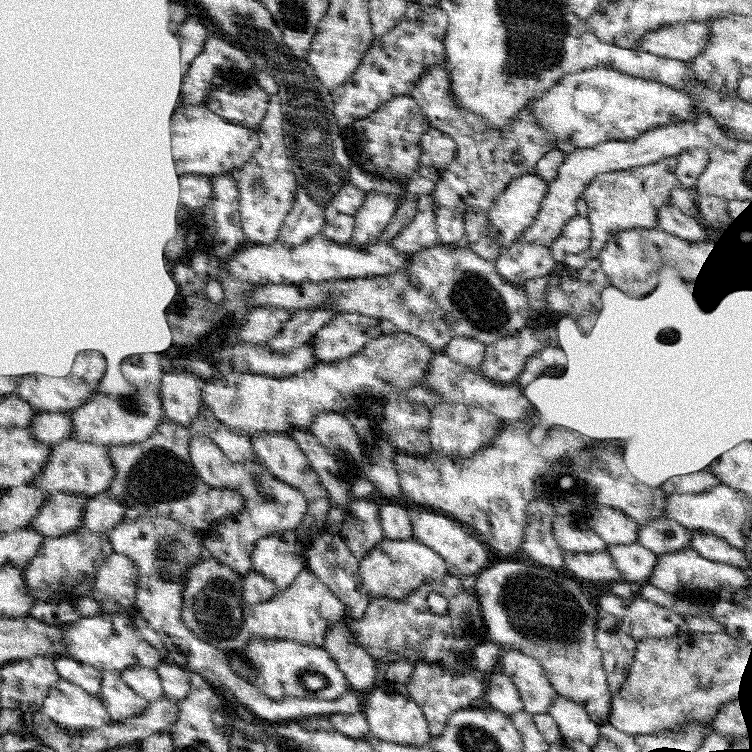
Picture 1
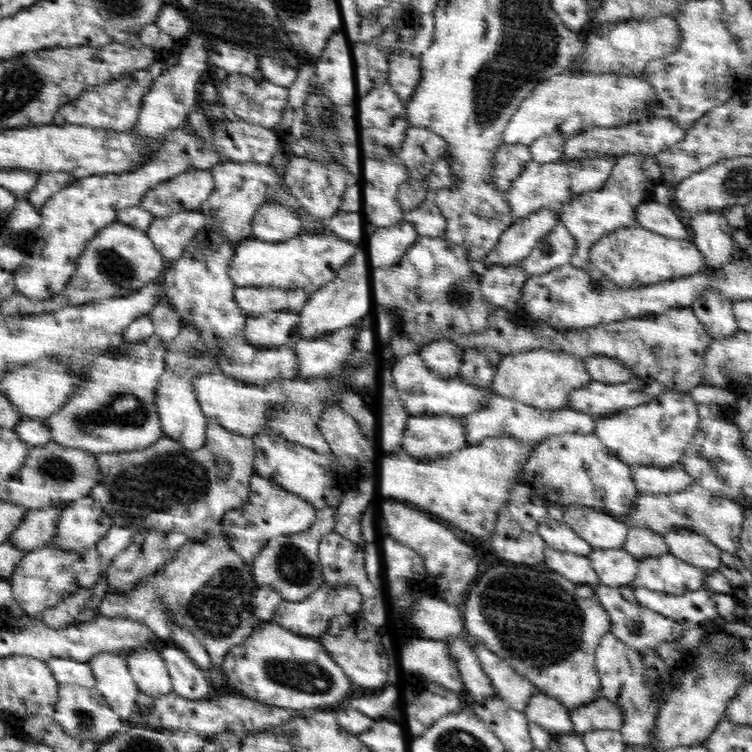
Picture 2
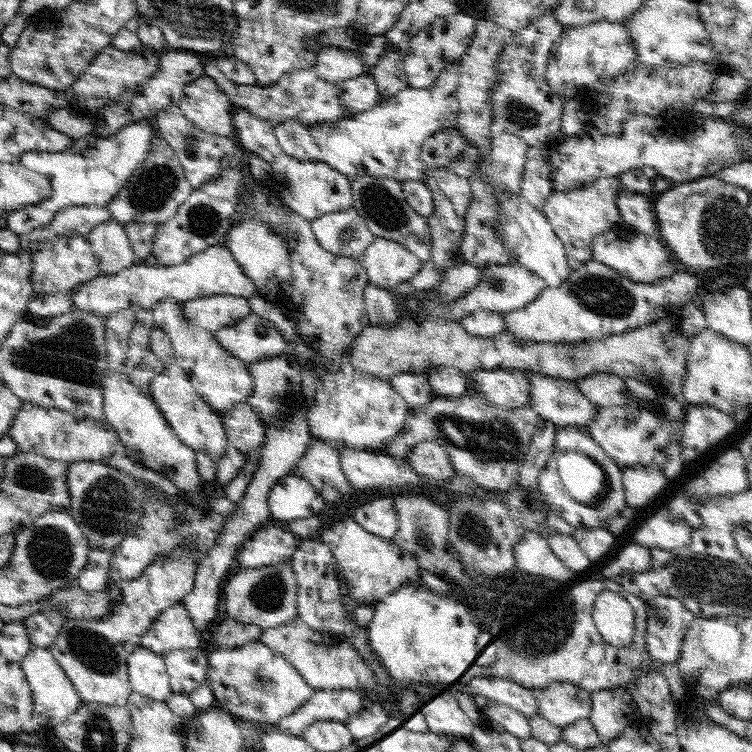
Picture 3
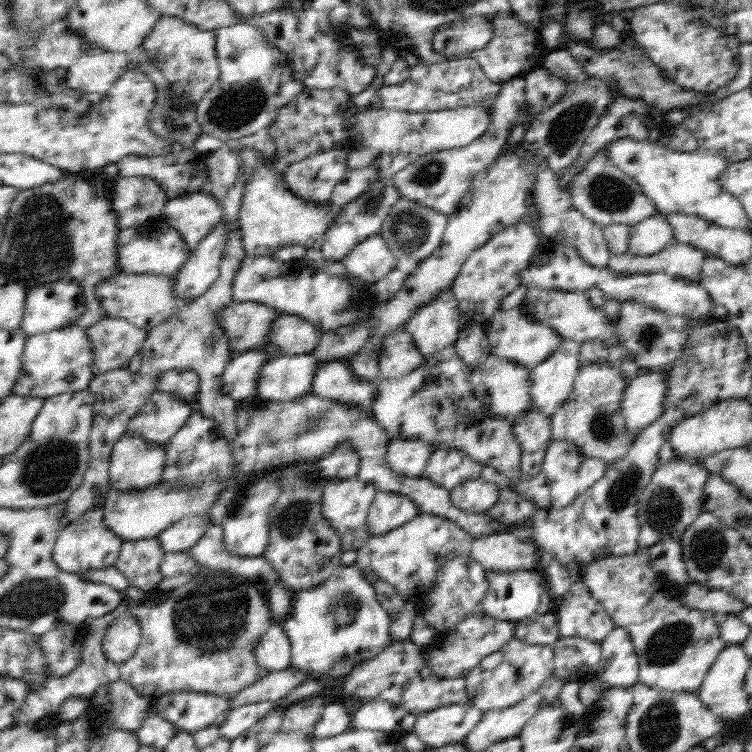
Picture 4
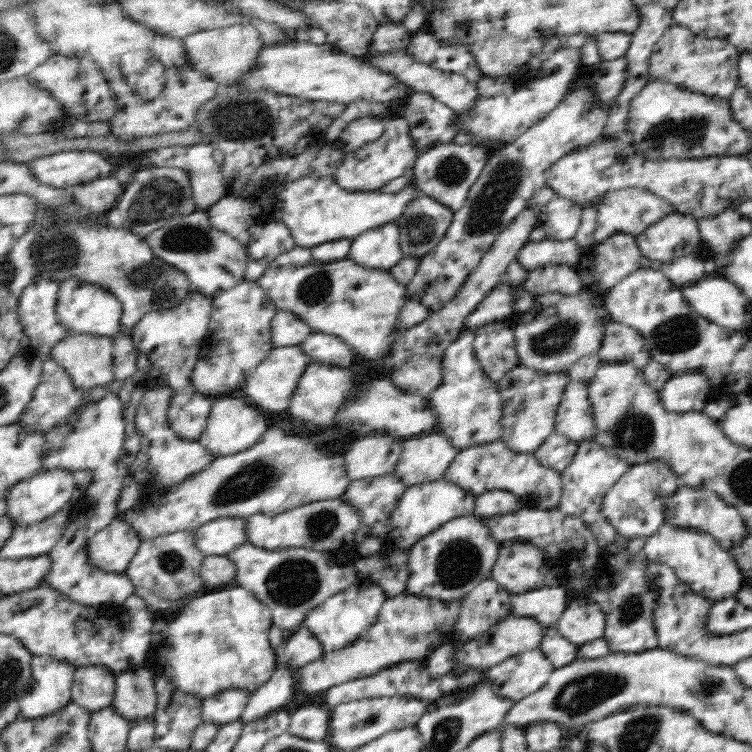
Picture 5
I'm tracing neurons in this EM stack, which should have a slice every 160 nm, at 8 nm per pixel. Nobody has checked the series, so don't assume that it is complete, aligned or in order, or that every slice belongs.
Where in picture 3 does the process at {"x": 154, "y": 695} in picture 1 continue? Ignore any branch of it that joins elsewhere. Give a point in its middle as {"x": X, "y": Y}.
{"x": 148, "y": 673}

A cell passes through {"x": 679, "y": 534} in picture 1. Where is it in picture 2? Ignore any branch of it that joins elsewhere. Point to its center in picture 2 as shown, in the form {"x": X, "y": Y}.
{"x": 642, "y": 543}

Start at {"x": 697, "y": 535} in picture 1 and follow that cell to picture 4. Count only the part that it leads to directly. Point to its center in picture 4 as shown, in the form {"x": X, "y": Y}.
{"x": 86, "y": 544}

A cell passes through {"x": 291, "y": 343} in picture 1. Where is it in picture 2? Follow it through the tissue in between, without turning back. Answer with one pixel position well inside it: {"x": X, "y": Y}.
{"x": 342, "y": 302}

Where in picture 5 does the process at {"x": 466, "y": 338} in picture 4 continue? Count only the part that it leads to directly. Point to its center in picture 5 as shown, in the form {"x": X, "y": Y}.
{"x": 493, "y": 344}

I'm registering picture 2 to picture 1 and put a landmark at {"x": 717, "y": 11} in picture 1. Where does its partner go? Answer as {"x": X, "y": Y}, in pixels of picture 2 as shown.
{"x": 713, "y": 12}

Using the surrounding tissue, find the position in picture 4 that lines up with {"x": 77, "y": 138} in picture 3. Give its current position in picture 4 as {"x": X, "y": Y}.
{"x": 676, "y": 136}

